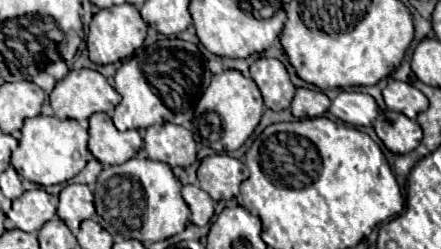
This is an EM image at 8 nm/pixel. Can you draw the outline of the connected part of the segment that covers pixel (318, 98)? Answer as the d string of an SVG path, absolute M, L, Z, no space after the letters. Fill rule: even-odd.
M298 88L292 100L292 114L296 118L316 118L330 108L330 98L312 88Z

